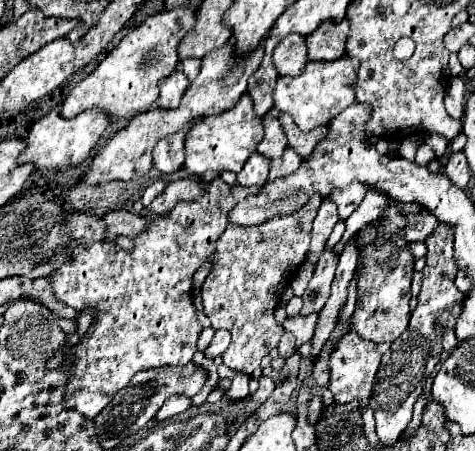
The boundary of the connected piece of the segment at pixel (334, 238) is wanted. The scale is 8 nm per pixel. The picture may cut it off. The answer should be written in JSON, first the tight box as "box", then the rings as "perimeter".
{"box":[325,219,346,249],"perimeter":[[[340,219],[337,222],[336,226],[334,227],[334,229],[326,243],[325,248],[332,249],[335,246],[335,244],[340,242],[340,240],[343,237],[345,228],[346,228],[345,221]]]}

